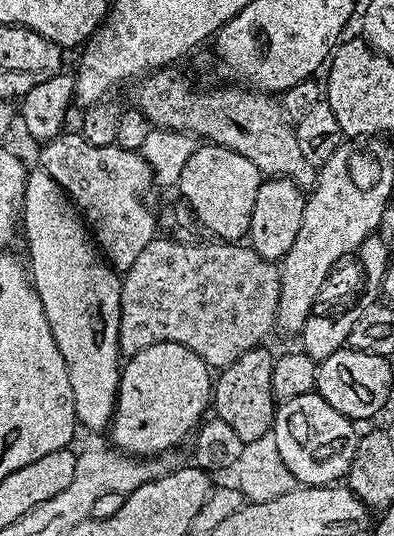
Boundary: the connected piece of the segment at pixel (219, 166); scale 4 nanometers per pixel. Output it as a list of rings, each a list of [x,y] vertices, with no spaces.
[[[204,142],[193,147],[186,166],[182,166],[178,187],[183,203],[187,204],[196,217],[201,229],[209,228],[213,237],[224,242],[240,242],[245,239],[250,218],[254,214],[254,198],[262,183],[262,173],[250,158],[221,144]]]

